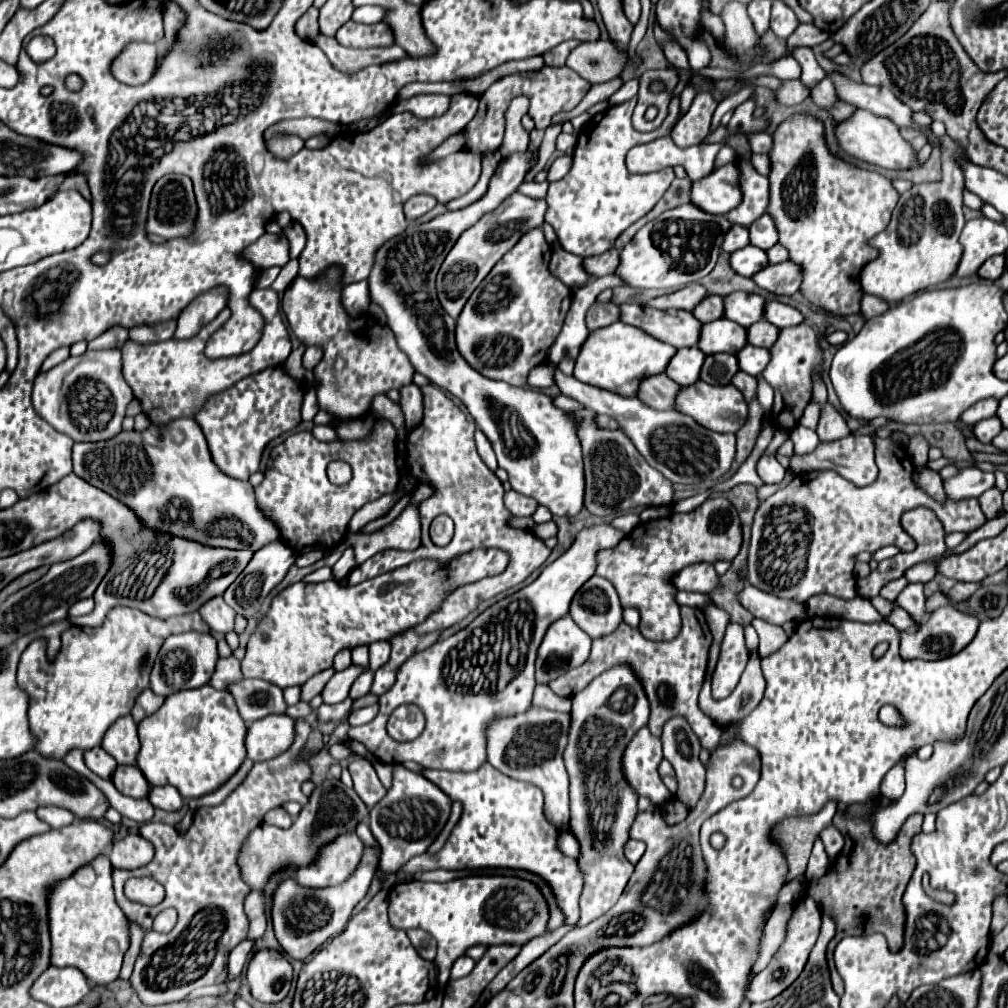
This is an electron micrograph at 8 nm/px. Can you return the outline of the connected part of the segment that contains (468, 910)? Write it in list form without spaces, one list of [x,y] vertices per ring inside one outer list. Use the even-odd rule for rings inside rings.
[[[468,876],[460,880],[436,884],[418,880],[401,881],[394,884],[390,890],[390,924],[396,930],[426,930],[430,932],[438,944],[436,966],[438,966],[438,980],[440,984],[448,982],[450,966],[456,958],[464,956],[470,946],[484,944],[516,944],[524,946],[532,938],[548,934],[548,904],[540,888],[524,878],[512,876]],[[514,890],[528,894],[536,906],[536,916],[532,922],[526,922],[524,916],[512,920],[512,906],[514,906]]]

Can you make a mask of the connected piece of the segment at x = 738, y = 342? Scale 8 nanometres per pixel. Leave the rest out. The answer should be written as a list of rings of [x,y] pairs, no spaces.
[[[720,318],[702,326],[698,348],[704,354],[718,354],[718,352],[738,354],[738,350],[742,350],[742,346],[746,344],[748,344],[746,328],[738,326],[736,322],[730,322],[728,318]]]

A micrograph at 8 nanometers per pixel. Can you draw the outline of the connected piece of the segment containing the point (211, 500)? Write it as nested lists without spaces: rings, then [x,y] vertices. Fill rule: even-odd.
[[[180,418],[176,422],[166,424],[164,428],[158,428],[155,424],[144,432],[120,432],[118,438],[104,440],[104,442],[82,442],[74,444],[72,448],[72,460],[74,460],[74,474],[90,482],[92,486],[104,490],[106,494],[112,494],[122,504],[126,504],[144,528],[148,530],[160,530],[170,536],[180,536],[186,540],[200,542],[204,546],[214,548],[232,548],[232,550],[260,550],[268,542],[280,540],[278,526],[262,514],[256,498],[254,488],[250,482],[234,480],[226,474],[222,474],[208,452],[204,434],[200,426],[192,418]]]

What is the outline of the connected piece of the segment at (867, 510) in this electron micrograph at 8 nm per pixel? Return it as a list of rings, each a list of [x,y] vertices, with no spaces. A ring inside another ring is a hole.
[[[878,438],[876,440],[876,464],[878,464],[878,478],[876,482],[868,486],[854,486],[852,482],[844,480],[840,474],[834,474],[832,470],[816,470],[798,474],[786,488],[778,490],[770,498],[766,498],[752,524],[752,540],[750,540],[750,552],[748,552],[748,582],[756,586],[758,590],[766,594],[774,594],[778,598],[794,600],[798,604],[804,604],[810,596],[816,594],[830,594],[836,598],[856,598],[856,578],[854,578],[854,556],[858,552],[876,552],[882,546],[894,544],[900,550],[914,550],[916,540],[902,528],[900,518],[904,512],[914,510],[918,506],[930,508],[936,518],[942,522],[944,532],[972,532],[980,528],[986,518],[978,506],[976,498],[962,500],[962,502],[946,502],[938,504],[930,496],[926,496],[912,480],[914,466],[910,464],[908,454],[904,452],[904,464],[896,456],[898,446],[894,446],[890,440]]]

